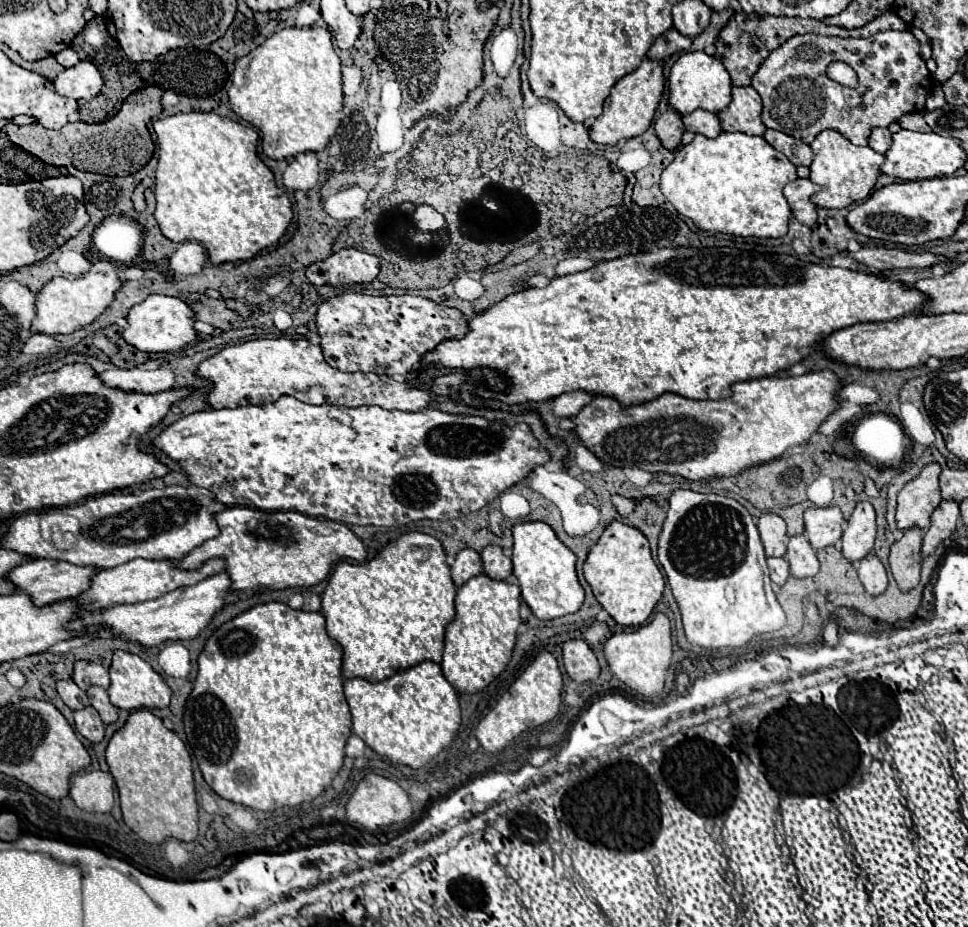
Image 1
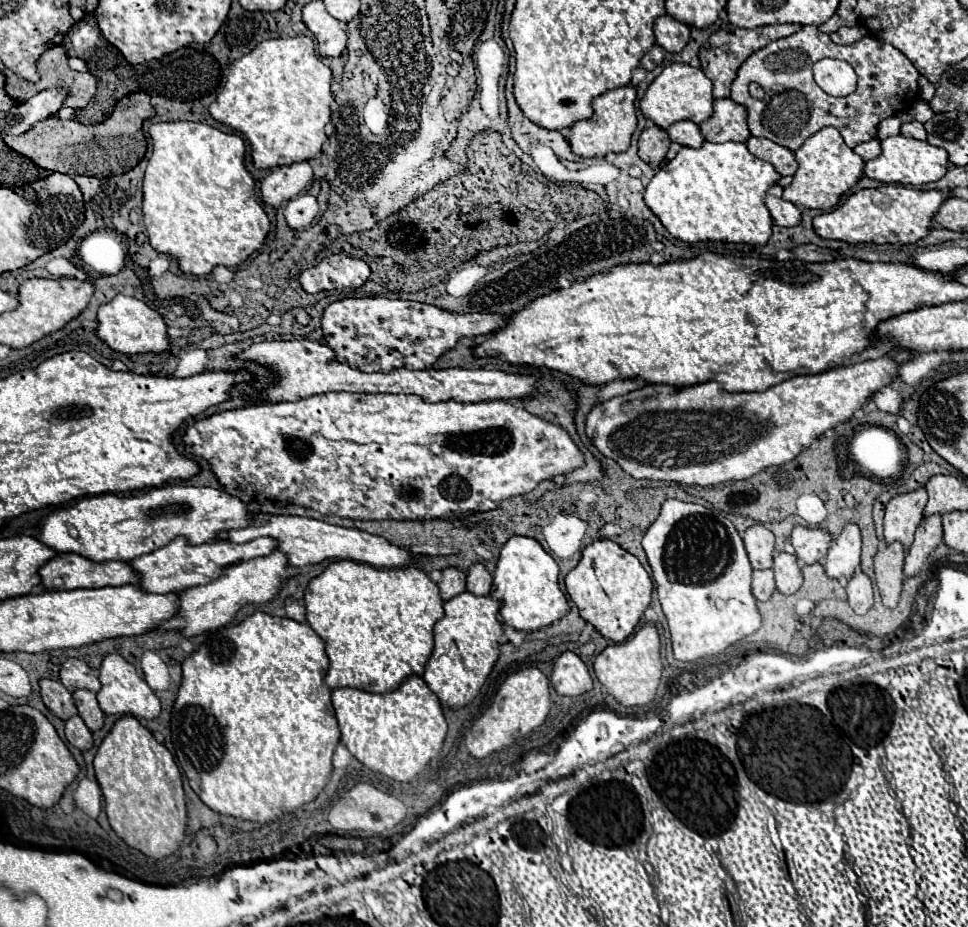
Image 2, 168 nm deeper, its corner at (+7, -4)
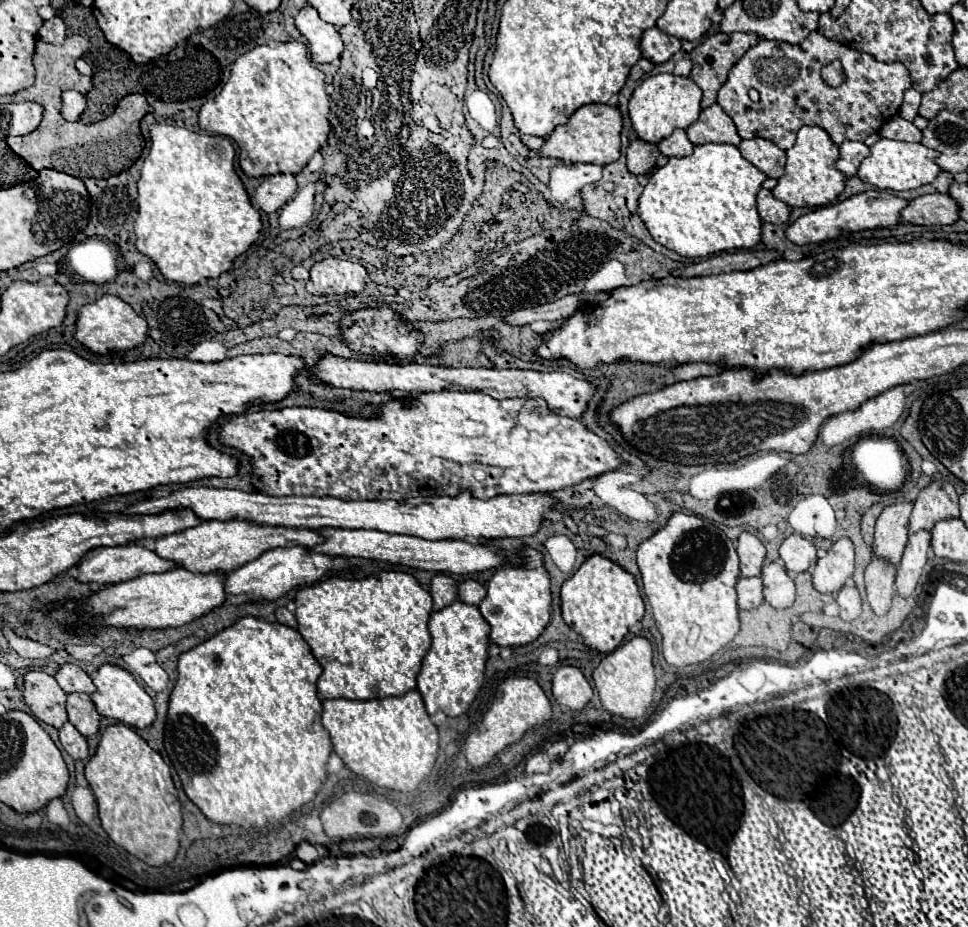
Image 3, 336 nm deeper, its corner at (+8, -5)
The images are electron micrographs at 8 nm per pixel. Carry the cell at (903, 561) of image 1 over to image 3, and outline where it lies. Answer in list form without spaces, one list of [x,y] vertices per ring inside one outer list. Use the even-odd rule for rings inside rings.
[[[873,558],[865,568],[865,592],[871,610],[877,616],[887,614],[895,594],[895,566],[887,560]]]

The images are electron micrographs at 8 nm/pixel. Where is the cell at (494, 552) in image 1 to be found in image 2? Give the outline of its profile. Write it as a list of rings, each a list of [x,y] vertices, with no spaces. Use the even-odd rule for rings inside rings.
[[[476,563],[470,567],[468,571],[468,579],[466,579],[466,589],[474,595],[490,595],[492,591],[492,575],[486,569],[486,565]]]

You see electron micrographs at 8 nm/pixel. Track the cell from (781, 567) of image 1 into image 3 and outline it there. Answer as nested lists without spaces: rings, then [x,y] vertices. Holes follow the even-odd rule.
[[[759,578],[737,580],[737,606],[739,610],[753,610],[763,602],[763,584]]]

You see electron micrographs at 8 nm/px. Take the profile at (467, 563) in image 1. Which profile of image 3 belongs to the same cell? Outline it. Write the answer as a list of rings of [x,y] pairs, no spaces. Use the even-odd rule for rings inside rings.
[[[437,574],[431,580],[431,598],[433,598],[433,610],[441,610],[457,600],[457,584],[447,574]]]

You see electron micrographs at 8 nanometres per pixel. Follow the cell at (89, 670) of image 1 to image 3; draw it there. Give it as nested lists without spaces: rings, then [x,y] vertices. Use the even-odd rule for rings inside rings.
[[[63,664],[57,674],[55,674],[57,684],[67,692],[85,692],[85,694],[93,694],[95,692],[95,684],[93,680],[75,664]]]

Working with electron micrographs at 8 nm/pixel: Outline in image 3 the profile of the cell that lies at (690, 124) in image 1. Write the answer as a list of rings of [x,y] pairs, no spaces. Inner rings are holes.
[[[673,130],[671,136],[667,136],[665,140],[661,140],[657,144],[659,152],[667,158],[683,158],[683,156],[689,156],[693,152],[693,144],[689,142],[685,130]]]

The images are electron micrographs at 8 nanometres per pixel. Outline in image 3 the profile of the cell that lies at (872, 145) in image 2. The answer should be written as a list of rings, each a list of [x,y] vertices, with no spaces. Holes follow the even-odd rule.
[[[843,142],[839,146],[839,160],[835,162],[835,168],[841,170],[847,178],[857,174],[859,164],[863,162],[863,158],[869,156],[869,148],[863,142]]]

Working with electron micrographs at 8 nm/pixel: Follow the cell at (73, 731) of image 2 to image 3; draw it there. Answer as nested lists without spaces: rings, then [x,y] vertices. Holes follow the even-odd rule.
[[[65,722],[59,730],[59,742],[65,748],[65,752],[73,760],[85,760],[87,758],[87,740],[77,732],[77,728],[71,722]]]

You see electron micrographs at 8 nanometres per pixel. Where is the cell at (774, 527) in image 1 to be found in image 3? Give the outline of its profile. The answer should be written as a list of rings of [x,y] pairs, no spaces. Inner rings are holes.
[[[743,532],[737,540],[737,554],[739,554],[739,578],[749,578],[749,576],[759,576],[763,562],[765,562],[765,546],[763,542],[749,534]]]

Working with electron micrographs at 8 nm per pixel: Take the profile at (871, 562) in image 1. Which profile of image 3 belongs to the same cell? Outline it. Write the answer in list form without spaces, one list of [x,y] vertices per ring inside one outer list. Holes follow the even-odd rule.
[[[847,584],[837,594],[837,606],[839,606],[839,618],[845,622],[857,620],[861,614],[861,598],[855,588],[855,584]]]

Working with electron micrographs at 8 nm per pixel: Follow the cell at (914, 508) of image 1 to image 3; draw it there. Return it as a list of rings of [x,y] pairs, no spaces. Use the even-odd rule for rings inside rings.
[[[901,502],[887,506],[875,524],[873,534],[873,554],[881,560],[889,560],[893,566],[901,562],[903,548],[907,544],[907,524],[911,516],[913,504]]]

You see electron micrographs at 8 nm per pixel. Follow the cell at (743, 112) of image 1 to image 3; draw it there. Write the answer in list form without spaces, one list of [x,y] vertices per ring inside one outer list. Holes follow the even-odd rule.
[[[713,104],[705,110],[701,110],[701,116],[687,126],[687,138],[697,144],[733,144],[737,146],[741,142],[737,128],[733,120],[723,112],[719,104]]]

